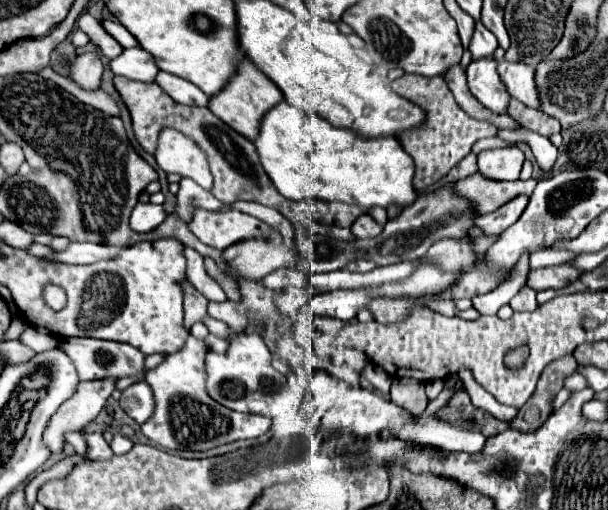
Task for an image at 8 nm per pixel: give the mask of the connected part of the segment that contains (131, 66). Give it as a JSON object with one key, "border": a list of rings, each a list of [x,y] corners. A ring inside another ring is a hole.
{"border":[[[131,48],[123,50],[117,58],[109,62],[113,74],[125,76],[129,80],[141,80],[141,82],[153,82],[159,68],[151,54],[147,54],[143,48]]]}

